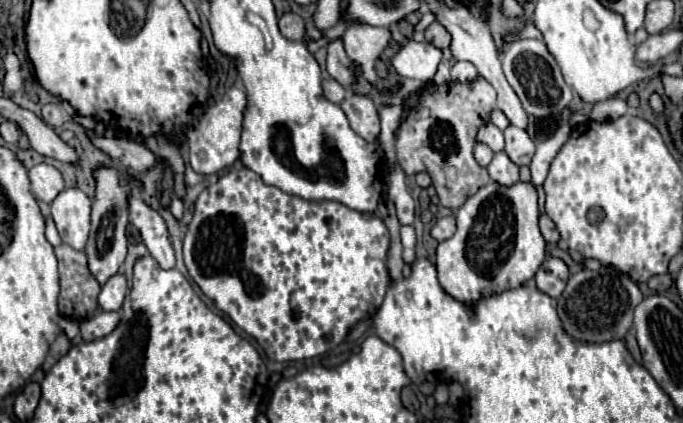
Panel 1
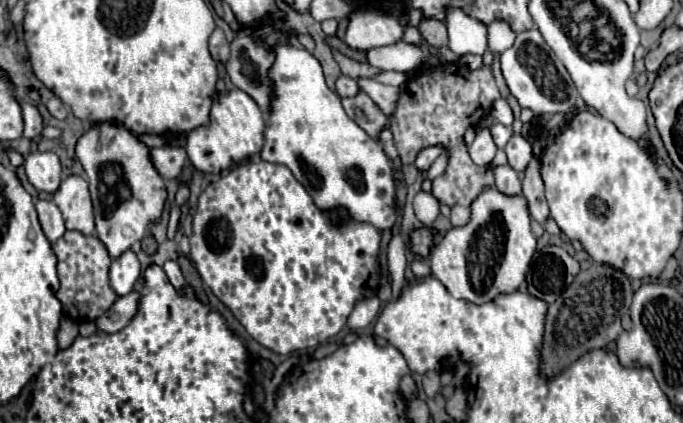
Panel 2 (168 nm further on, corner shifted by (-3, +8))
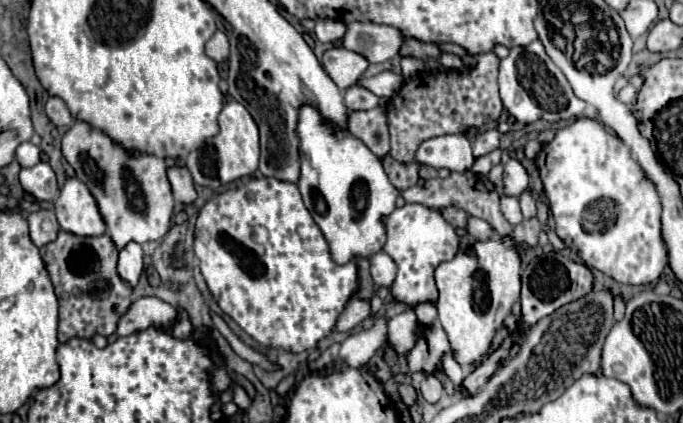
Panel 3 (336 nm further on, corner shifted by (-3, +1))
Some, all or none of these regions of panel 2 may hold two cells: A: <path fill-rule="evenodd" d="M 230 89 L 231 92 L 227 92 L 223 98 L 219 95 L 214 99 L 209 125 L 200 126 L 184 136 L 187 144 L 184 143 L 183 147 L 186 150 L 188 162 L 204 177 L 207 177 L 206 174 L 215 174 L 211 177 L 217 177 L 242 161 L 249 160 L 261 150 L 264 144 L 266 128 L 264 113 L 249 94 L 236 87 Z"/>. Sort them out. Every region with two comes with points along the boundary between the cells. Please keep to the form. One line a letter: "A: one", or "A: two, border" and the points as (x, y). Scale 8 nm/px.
A: one

